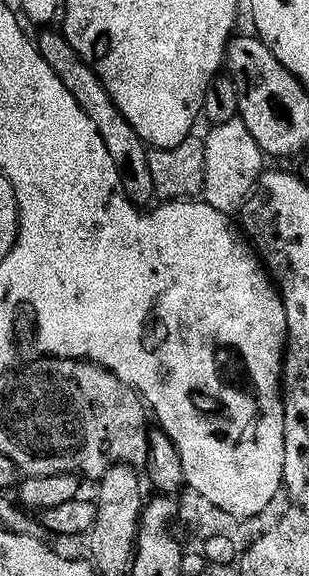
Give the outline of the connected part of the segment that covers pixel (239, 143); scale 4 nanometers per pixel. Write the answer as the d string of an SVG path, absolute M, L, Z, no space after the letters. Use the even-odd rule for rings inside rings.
M240 117L229 120L229 124L211 126L209 132L211 135L205 138L205 184L202 197L213 208L217 208L217 212L235 216L255 193L255 187L265 173L265 155Z

